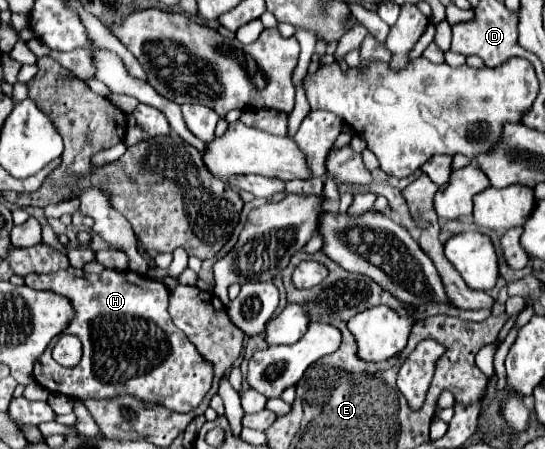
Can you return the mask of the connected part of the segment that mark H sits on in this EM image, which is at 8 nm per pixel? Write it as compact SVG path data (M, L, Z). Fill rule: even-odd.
M69 267L47 275L29 273L25 285L69 297L75 315L63 333L77 333L83 343L81 363L75 369L65 369L51 357L51 349L59 339L53 337L45 353L35 361L33 371L35 381L47 391L73 399L135 395L179 413L193 411L203 401L211 387L213 367L197 353L183 331L173 325L167 313L169 289L161 281L133 271L105 269L99 275L91 275Z

